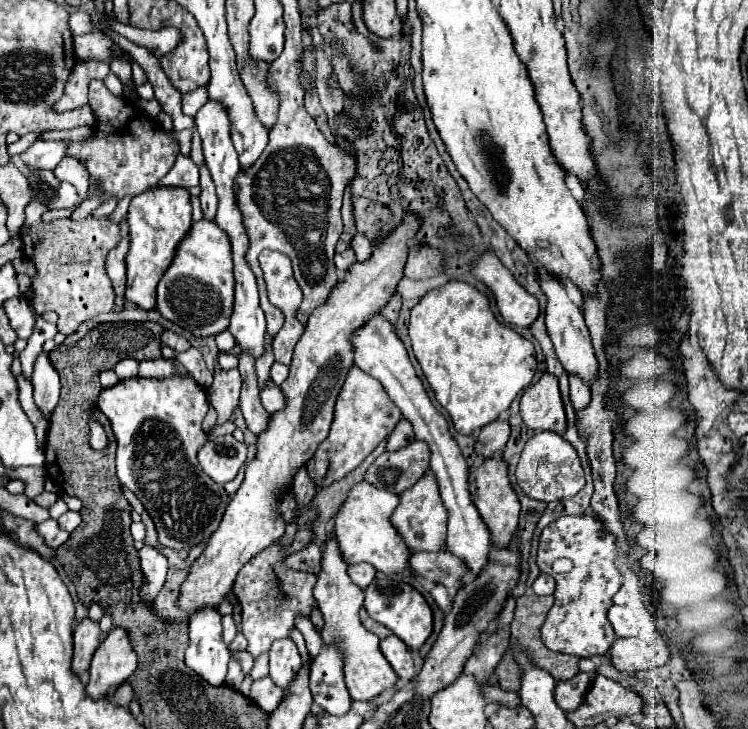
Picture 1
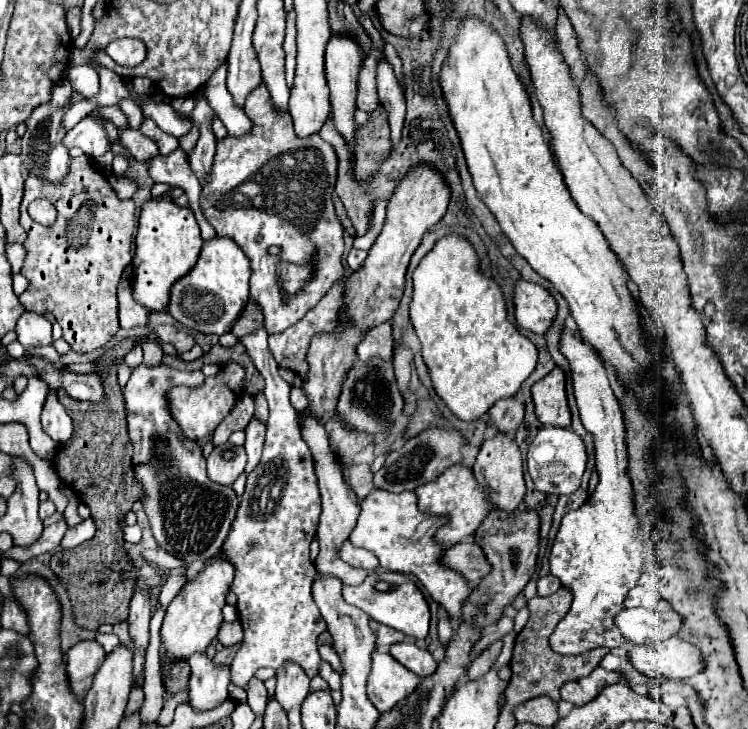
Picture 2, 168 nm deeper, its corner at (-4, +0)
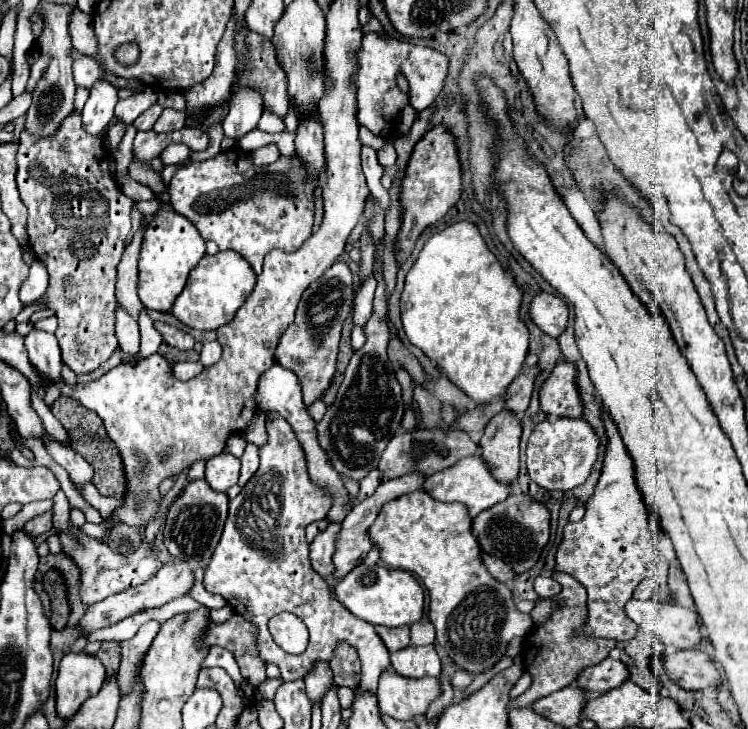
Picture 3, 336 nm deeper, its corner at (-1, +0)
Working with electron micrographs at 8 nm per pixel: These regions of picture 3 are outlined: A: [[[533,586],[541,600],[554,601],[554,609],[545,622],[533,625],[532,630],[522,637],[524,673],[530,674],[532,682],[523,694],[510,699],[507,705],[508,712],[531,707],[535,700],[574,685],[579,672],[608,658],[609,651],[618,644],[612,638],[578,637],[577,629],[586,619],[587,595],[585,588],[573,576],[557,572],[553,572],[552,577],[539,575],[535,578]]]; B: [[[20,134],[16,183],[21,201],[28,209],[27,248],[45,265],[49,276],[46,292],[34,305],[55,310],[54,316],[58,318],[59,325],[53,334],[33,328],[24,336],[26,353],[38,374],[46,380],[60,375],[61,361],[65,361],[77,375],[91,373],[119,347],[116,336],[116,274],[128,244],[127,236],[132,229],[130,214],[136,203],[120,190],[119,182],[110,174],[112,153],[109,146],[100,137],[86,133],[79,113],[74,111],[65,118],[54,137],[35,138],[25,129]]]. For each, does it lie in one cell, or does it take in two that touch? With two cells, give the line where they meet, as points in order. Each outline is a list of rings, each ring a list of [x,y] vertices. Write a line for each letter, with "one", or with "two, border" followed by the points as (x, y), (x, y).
A: two, border (552, 576), (560, 586), (560, 590), (549, 598)
B: two, border (54, 333), (59, 347), (62, 360)

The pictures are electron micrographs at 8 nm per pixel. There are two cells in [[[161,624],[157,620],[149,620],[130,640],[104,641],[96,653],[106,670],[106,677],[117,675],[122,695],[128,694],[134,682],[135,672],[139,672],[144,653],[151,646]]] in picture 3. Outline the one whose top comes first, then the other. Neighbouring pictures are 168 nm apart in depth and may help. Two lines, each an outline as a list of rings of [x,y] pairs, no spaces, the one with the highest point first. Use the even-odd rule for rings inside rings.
[[[149,620],[130,640],[119,641],[121,661],[118,668],[117,681],[122,695],[128,694],[134,682],[135,672],[139,672],[144,653],[151,646],[161,624],[157,620]]]
[[[104,641],[103,644],[101,644],[101,649],[96,653],[96,656],[101,660],[106,670],[106,677],[112,677],[112,675],[118,673],[121,661],[120,646],[118,642]]]

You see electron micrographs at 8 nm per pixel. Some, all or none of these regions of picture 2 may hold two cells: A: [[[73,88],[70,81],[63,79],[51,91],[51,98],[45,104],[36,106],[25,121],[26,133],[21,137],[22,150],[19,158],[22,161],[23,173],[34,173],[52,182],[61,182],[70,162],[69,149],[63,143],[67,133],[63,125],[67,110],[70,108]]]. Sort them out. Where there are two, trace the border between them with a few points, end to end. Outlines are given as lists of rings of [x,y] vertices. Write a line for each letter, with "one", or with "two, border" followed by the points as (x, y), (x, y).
A: one

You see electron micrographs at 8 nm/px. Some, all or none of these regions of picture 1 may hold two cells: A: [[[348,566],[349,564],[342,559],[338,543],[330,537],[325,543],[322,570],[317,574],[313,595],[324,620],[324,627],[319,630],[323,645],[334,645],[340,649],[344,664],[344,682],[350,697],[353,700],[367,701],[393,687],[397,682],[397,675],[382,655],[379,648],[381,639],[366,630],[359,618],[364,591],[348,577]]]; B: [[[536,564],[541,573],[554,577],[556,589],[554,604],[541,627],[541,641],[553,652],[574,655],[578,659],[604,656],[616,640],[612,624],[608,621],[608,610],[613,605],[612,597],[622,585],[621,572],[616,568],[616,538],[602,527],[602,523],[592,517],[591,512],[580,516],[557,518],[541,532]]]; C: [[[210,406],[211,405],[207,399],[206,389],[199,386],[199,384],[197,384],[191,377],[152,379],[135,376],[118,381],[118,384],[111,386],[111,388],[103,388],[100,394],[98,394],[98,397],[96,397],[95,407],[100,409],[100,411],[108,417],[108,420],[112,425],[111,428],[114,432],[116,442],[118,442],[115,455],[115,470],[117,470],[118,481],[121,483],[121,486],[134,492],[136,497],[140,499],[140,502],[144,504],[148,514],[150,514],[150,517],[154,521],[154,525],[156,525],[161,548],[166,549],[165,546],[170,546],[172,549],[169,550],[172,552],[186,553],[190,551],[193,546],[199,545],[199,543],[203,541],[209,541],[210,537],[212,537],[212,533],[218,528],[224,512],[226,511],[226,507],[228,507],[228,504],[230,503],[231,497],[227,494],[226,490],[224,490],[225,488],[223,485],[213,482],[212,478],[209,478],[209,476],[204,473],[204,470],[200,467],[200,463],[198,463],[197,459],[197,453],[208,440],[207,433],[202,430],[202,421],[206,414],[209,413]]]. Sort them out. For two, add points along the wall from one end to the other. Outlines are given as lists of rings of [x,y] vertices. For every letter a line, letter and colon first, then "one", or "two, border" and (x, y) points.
A: one
B: one
C: one

